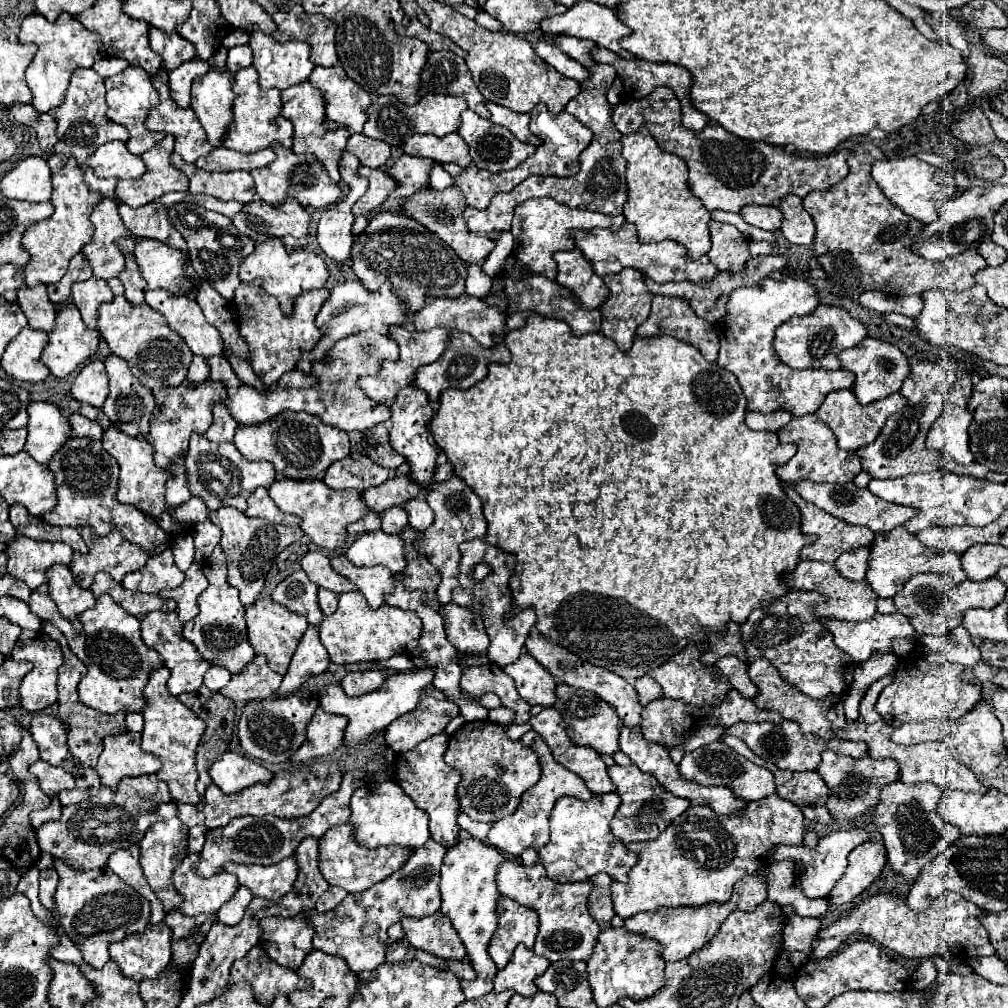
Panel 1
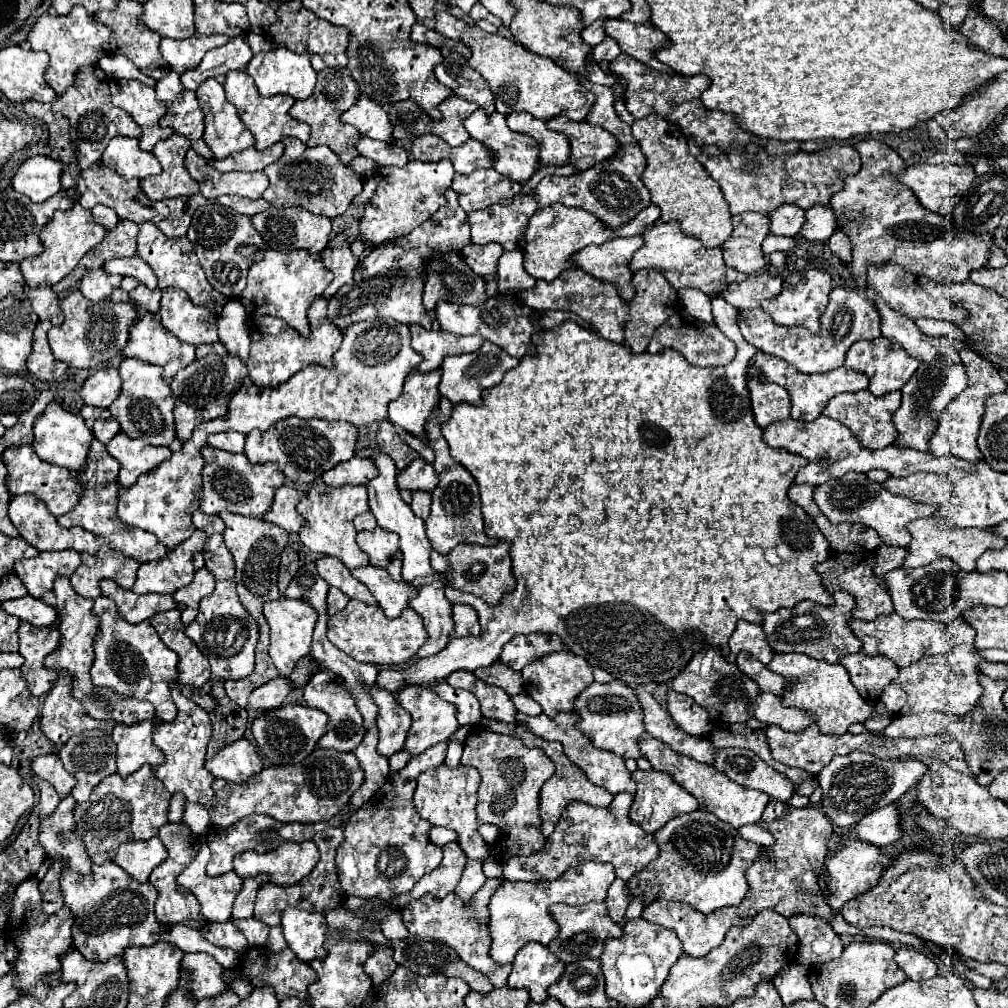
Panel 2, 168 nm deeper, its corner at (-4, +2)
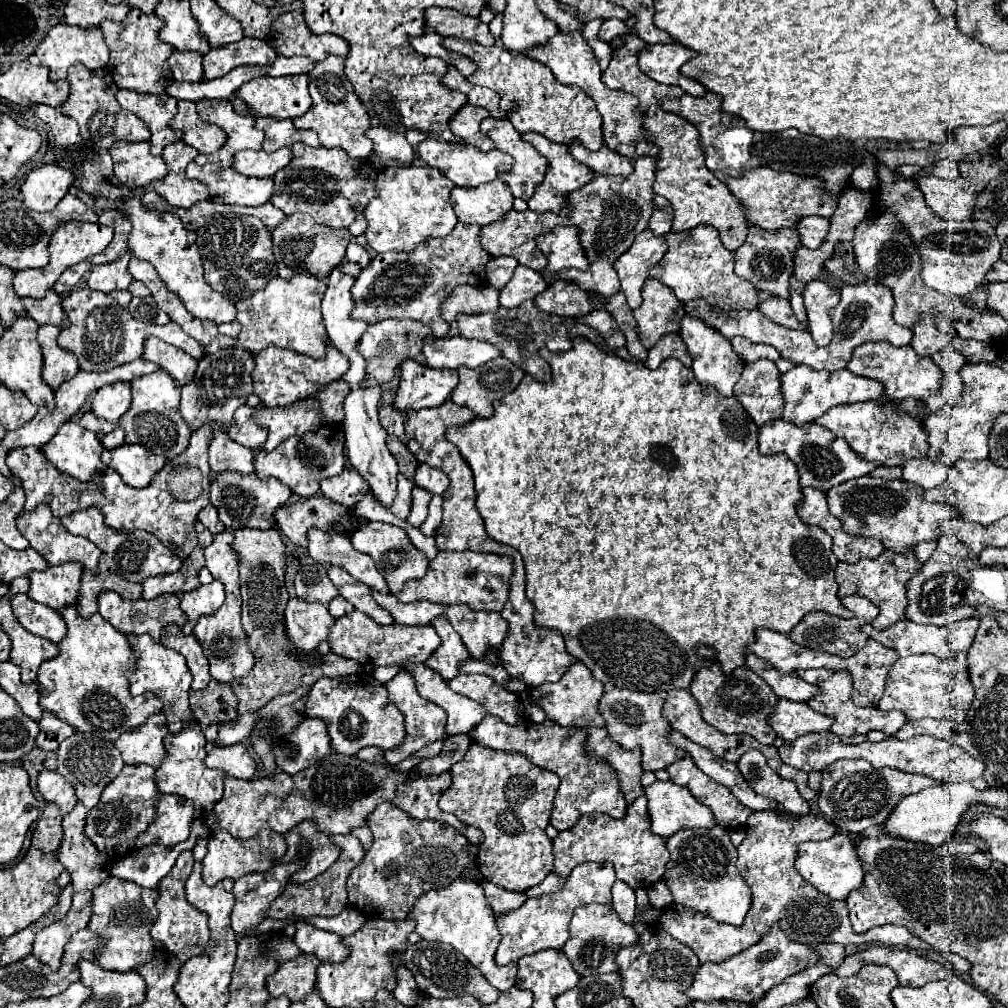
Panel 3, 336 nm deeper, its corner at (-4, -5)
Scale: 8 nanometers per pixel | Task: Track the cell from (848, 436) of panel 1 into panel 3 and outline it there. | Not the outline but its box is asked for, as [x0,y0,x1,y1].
[814,403,928,467]

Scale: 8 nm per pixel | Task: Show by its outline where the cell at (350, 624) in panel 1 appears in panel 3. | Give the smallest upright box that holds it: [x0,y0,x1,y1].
[330,611,440,665]

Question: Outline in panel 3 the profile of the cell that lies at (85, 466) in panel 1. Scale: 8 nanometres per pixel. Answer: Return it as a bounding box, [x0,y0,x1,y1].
[62,511,182,583]

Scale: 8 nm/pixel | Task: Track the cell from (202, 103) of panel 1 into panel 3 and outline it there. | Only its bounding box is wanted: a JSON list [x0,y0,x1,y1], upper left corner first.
[198,101,264,167]

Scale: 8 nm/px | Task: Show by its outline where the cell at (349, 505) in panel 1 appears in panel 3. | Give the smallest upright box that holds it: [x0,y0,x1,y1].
[308,529,390,593]

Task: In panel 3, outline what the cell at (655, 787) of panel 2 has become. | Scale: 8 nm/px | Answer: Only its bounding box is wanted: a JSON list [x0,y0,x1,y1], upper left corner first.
[644,781,716,837]

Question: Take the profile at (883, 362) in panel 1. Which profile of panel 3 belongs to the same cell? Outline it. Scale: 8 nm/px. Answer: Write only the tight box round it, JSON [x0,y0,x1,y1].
[848,341,942,399]

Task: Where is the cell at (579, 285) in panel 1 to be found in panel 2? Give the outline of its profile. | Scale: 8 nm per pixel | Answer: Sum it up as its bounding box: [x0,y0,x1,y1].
[572,236,642,300]

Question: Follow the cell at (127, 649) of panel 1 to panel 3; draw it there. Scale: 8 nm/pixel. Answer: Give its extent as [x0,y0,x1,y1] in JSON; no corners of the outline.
[128,635,194,733]

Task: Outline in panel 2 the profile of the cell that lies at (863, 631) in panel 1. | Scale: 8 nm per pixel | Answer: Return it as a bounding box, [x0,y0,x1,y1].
[848,612,976,666]

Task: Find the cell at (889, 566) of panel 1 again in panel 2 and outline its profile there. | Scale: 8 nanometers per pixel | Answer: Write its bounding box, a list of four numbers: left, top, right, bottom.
[902,518,1006,572]

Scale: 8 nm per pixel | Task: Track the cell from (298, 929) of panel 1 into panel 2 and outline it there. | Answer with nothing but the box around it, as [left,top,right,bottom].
[282,908,328,962]

